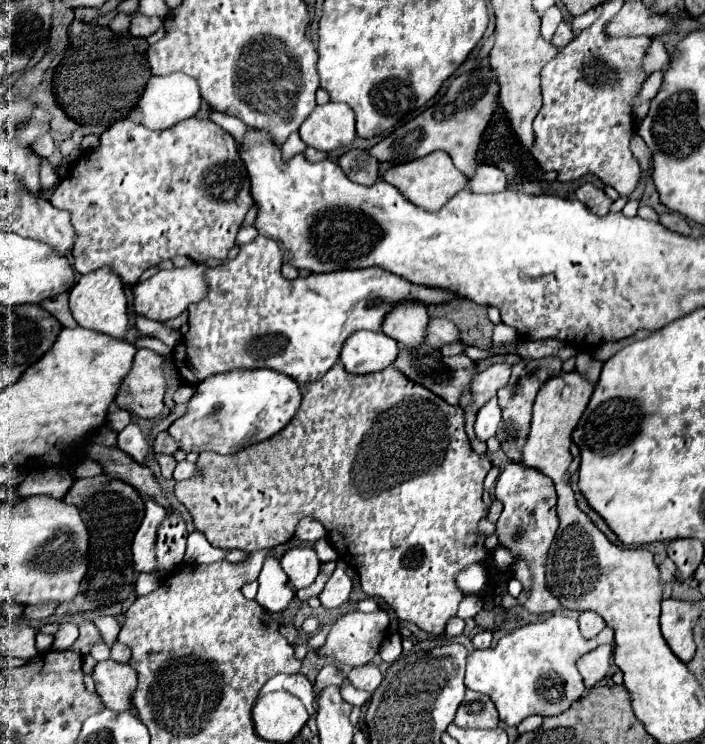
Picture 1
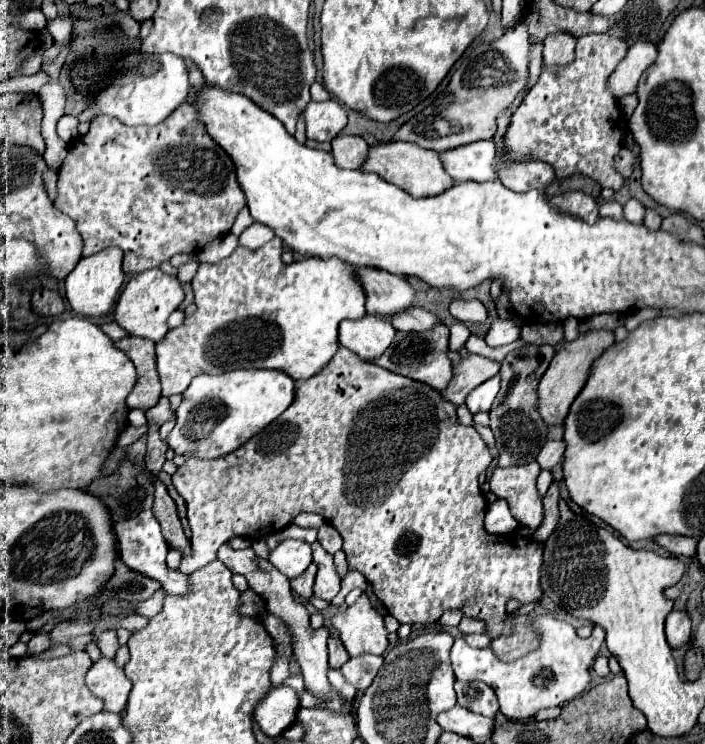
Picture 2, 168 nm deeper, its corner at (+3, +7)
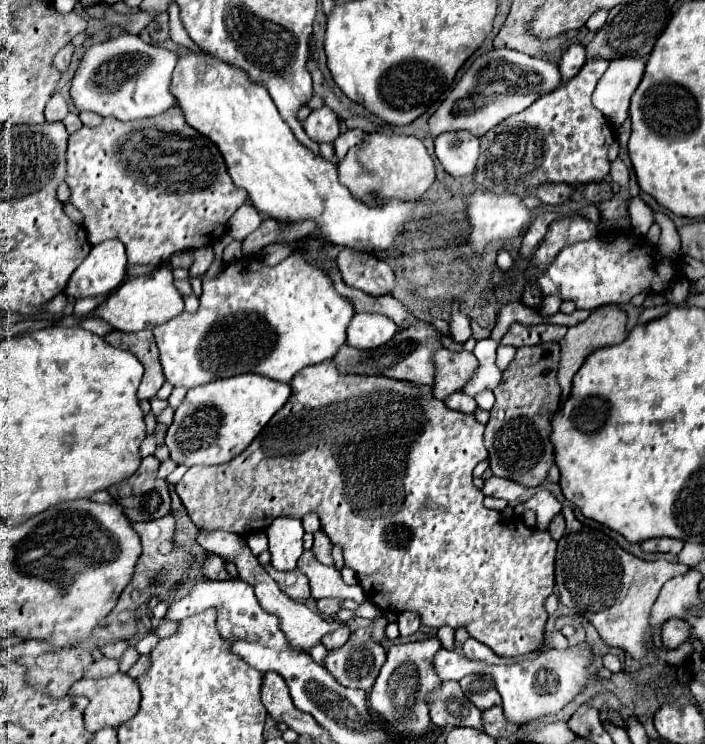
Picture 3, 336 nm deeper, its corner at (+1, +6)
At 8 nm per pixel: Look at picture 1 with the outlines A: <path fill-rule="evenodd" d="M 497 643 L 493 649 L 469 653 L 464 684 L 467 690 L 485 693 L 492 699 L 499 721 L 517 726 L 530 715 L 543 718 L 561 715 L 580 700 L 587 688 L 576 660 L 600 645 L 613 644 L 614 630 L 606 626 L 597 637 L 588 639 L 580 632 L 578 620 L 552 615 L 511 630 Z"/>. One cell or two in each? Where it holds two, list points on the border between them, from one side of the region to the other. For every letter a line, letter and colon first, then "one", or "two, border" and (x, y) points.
A: one

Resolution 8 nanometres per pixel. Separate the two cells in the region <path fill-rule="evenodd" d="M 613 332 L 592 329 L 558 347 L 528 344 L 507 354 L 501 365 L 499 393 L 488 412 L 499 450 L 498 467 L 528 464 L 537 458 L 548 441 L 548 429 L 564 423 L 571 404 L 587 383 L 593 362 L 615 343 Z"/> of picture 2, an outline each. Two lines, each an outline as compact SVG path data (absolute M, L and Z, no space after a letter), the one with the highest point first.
M592 329L580 334L576 340L563 341L556 347L555 357L551 359L547 371L543 374L536 389L538 415L541 415L547 429L562 426L571 404L577 399L578 394L587 383L593 362L615 343L613 332L609 329Z
M528 344L507 354L502 361L499 393L488 412L490 429L493 431L496 447L499 450L496 459L500 468L528 464L529 461L537 458L537 454L548 441L548 429L537 411L536 389L555 353L554 346Z

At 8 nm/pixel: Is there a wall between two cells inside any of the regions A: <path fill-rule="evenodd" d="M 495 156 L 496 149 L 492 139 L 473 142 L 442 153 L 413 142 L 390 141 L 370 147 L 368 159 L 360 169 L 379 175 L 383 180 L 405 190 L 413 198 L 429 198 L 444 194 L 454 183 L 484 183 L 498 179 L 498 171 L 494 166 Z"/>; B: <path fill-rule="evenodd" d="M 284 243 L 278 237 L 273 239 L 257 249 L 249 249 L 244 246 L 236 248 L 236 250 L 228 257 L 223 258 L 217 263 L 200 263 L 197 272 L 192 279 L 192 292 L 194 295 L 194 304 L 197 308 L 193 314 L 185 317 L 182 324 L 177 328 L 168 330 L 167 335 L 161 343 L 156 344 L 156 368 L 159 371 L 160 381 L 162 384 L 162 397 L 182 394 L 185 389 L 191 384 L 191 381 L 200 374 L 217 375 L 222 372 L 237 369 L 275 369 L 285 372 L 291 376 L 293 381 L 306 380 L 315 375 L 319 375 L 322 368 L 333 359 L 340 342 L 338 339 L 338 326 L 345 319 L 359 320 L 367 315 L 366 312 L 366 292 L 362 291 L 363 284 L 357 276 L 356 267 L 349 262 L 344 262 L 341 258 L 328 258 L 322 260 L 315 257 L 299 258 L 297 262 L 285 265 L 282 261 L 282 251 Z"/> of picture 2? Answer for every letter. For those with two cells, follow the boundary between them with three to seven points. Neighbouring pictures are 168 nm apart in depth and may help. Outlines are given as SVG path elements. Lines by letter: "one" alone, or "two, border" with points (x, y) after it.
A: two, border (440, 153), (442, 163), (454, 182)
B: one

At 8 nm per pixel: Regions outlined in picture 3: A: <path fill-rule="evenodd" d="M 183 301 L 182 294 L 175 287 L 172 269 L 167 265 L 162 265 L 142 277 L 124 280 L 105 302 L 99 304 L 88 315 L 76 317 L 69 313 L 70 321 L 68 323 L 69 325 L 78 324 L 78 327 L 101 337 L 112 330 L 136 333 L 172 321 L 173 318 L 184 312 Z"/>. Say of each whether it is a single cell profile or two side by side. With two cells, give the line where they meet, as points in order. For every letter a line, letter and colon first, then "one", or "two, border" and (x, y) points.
A: two, border (78, 324), (86, 317), (97, 317), (104, 320), (113, 329)

